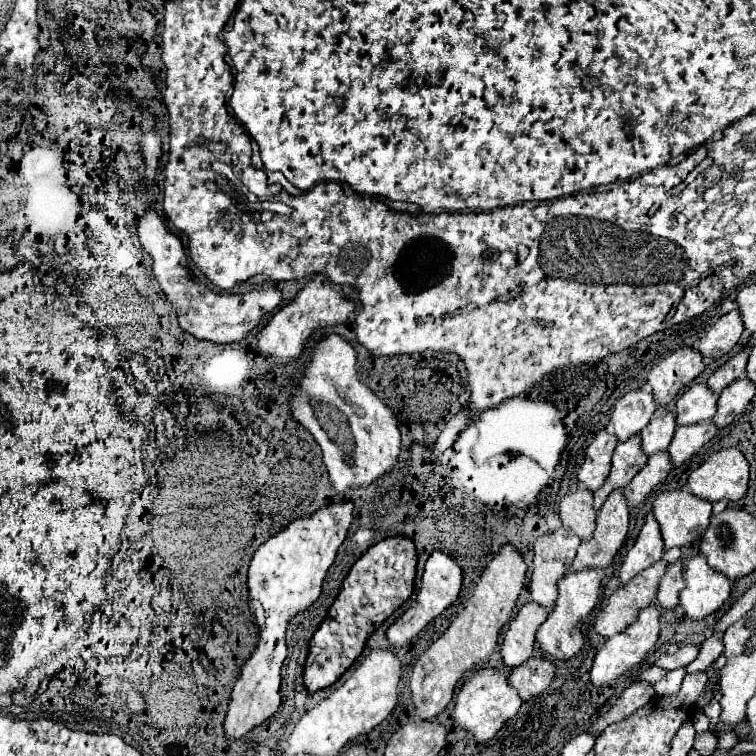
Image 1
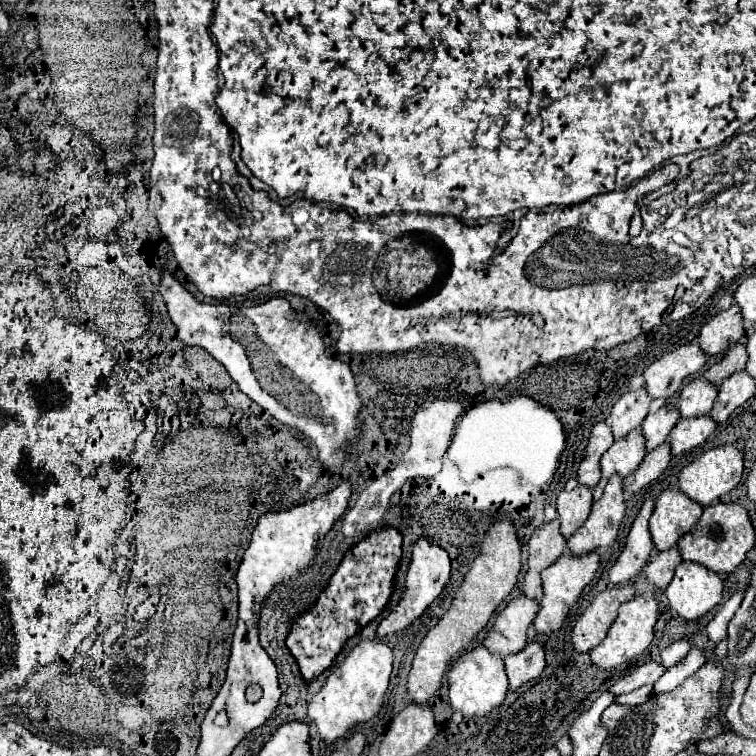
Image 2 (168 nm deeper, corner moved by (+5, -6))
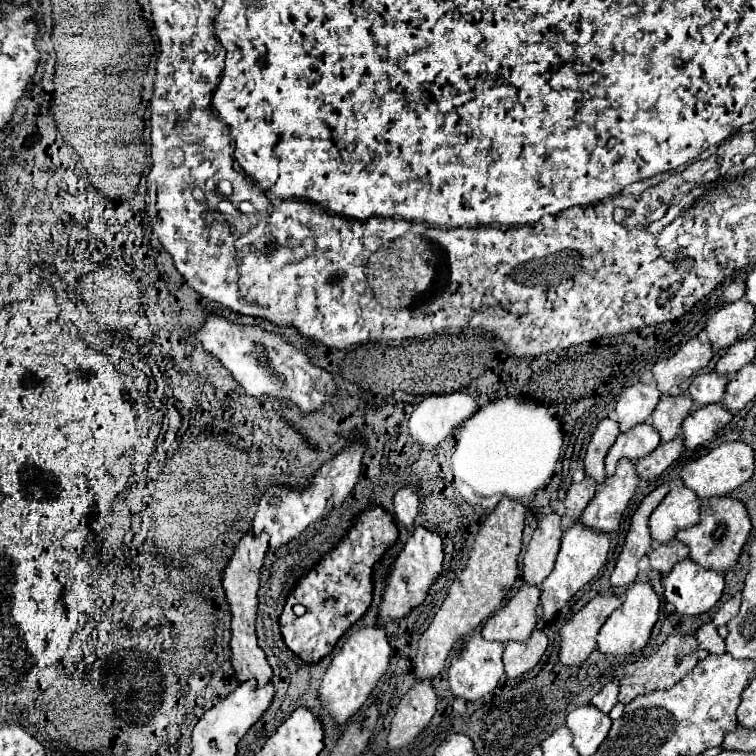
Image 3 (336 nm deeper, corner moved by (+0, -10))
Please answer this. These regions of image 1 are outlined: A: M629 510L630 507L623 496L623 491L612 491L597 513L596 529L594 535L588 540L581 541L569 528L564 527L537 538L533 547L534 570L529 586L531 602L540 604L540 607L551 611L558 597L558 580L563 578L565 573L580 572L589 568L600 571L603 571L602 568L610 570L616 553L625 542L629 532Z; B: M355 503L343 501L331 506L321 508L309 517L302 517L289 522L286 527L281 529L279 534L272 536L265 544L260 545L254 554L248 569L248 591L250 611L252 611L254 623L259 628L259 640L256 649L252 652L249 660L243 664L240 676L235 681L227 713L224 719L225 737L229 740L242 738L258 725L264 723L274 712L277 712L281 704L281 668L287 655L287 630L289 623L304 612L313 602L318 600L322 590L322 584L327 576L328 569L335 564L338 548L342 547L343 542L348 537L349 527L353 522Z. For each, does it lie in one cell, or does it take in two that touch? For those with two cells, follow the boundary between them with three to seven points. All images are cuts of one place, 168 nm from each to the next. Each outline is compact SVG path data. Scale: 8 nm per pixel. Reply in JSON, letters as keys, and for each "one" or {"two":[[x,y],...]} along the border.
{"A":{"two":[[581,541],[568,567],[569,571]]},"B":"one"}

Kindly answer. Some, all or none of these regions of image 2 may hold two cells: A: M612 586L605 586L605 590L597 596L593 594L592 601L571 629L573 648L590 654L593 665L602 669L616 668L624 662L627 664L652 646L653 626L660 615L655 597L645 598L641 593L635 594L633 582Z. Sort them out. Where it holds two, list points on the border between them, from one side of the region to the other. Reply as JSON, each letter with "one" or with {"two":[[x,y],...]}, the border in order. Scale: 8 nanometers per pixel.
{"A":{"two":[[635,594],[616,610],[615,617],[604,638],[587,652]]}}

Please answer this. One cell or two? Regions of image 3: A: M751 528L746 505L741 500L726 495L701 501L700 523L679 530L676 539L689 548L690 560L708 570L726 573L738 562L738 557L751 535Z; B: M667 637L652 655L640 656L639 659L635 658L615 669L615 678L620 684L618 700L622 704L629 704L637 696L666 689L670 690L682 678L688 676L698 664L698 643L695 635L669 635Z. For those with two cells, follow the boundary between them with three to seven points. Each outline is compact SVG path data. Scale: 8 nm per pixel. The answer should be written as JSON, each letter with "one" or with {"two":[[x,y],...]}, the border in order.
{"A":"one","B":"one"}

